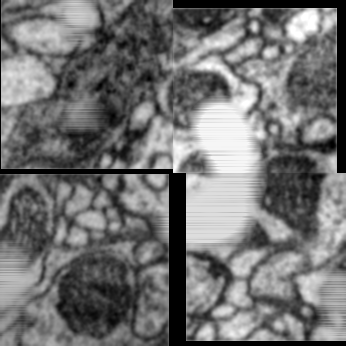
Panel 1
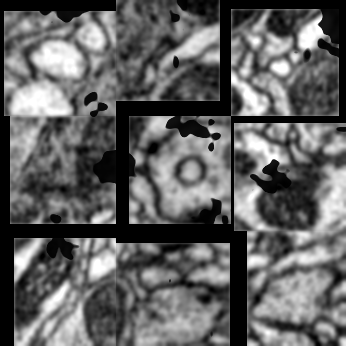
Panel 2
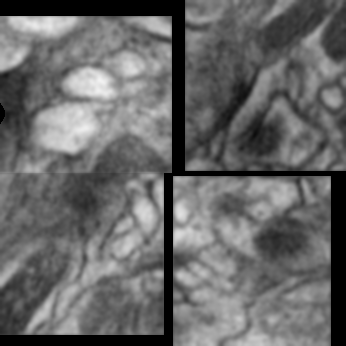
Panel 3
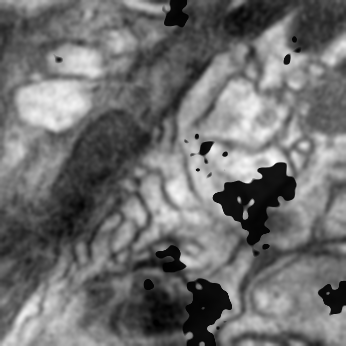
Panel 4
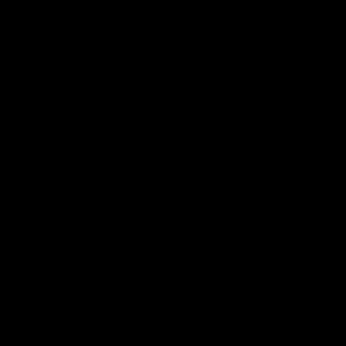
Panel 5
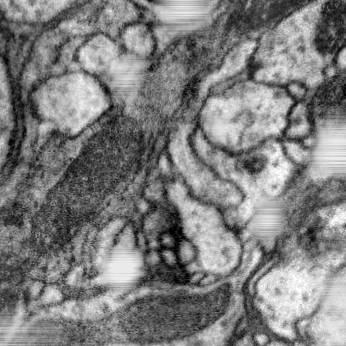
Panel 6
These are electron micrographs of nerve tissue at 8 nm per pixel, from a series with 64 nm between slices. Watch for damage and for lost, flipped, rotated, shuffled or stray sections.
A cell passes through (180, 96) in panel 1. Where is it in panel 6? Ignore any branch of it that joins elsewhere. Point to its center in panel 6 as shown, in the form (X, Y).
(245, 113)

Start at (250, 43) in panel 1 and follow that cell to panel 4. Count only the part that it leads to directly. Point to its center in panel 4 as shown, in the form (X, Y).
(251, 71)

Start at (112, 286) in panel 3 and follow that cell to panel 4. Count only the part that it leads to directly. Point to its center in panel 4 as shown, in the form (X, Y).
(82, 342)

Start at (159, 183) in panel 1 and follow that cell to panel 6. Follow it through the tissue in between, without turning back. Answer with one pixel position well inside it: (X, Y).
(220, 252)

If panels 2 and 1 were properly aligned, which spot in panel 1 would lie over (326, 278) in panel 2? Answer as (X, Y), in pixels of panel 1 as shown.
(311, 261)

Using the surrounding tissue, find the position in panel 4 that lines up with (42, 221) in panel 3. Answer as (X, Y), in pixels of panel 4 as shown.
(33, 218)

